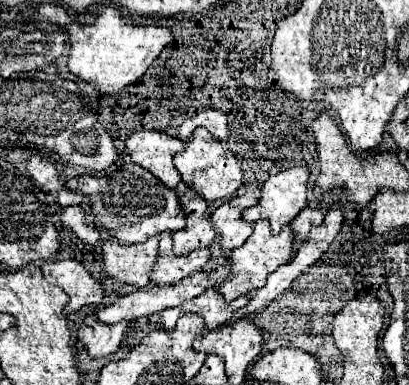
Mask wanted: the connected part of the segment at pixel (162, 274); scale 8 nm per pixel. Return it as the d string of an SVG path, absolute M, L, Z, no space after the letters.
M170 233L160 235L158 245L158 261L154 263L154 269L150 273L150 279L160 285L174 285L176 281L188 277L194 271L200 271L202 265L208 261L210 251L208 249L196 249L190 255L174 255L172 251L172 239Z

